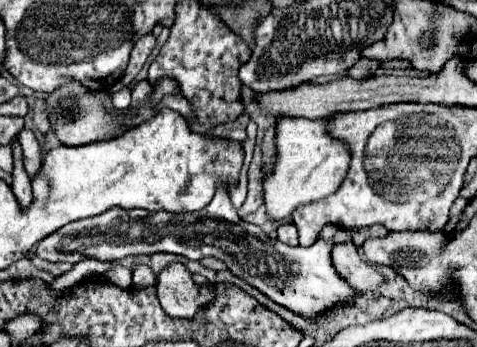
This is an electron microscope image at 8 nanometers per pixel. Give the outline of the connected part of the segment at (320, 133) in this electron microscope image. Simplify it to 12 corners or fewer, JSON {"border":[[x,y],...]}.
{"border":[[282,117],[272,219],[332,195],[350,163],[324,119]]}

